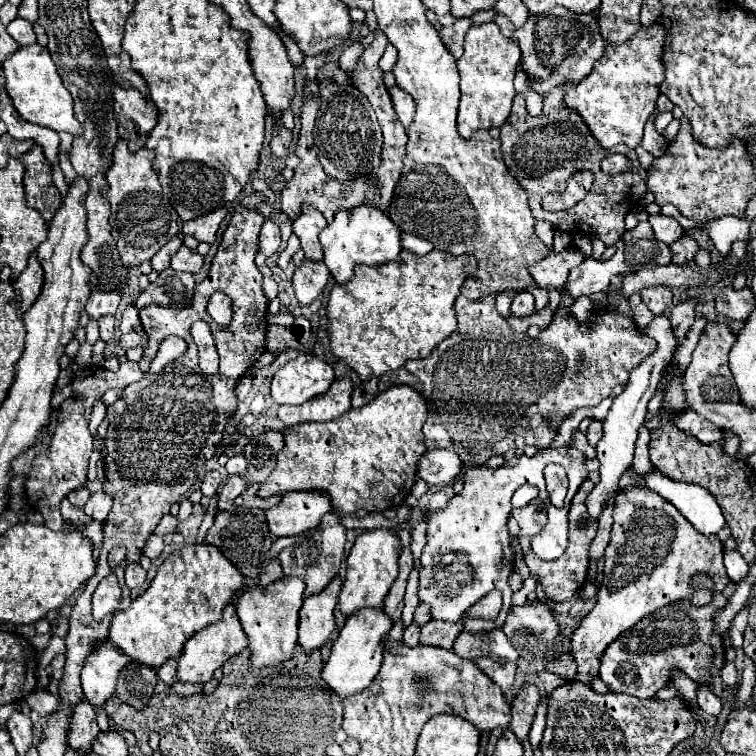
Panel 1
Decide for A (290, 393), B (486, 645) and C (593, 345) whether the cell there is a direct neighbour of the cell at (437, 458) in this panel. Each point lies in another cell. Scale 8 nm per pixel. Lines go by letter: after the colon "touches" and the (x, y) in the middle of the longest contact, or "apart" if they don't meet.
A: apart
B: apart
C: touches (449, 449)

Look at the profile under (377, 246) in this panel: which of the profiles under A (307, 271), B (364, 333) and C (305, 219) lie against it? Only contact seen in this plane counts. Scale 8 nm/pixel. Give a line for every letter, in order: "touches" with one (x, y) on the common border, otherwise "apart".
A: touches (327, 267)
B: touches (369, 265)
C: touches (321, 242)

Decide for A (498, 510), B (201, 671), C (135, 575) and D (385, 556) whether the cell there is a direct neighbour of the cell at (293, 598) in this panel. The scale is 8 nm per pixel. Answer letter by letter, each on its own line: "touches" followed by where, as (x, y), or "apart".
A: apart
B: touches (241, 624)
C: apart
D: apart

